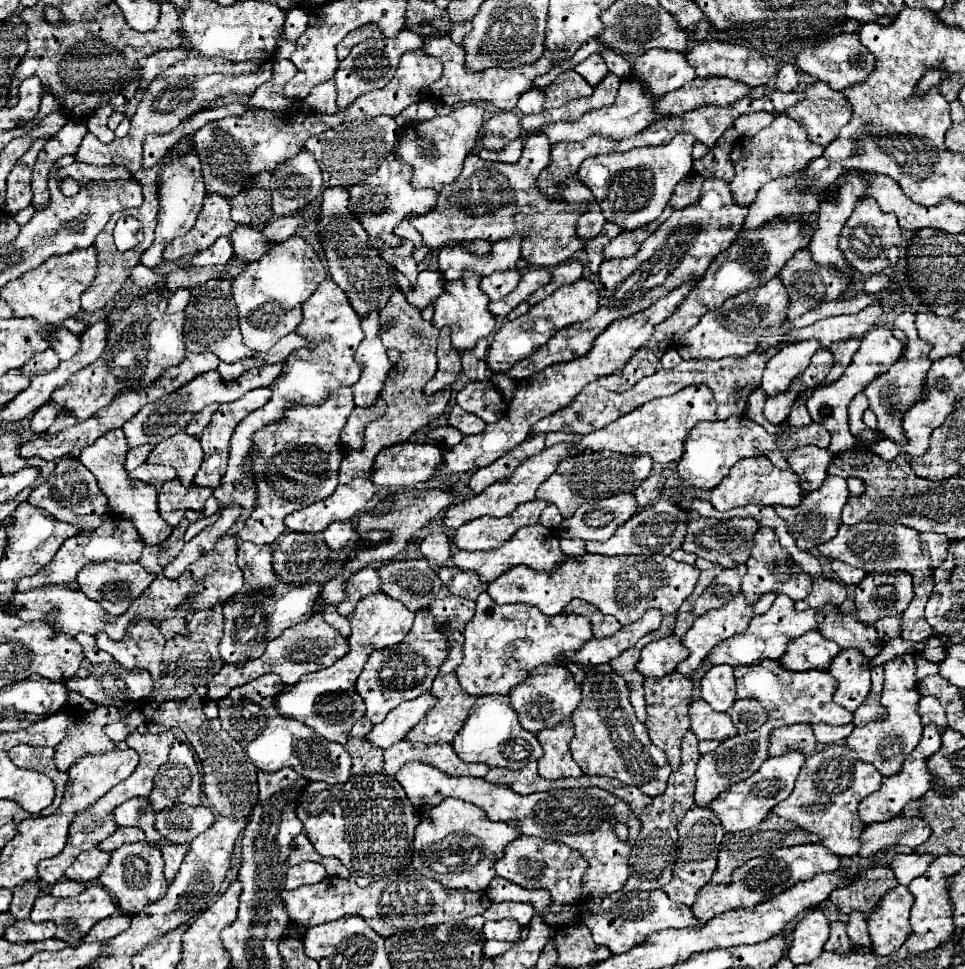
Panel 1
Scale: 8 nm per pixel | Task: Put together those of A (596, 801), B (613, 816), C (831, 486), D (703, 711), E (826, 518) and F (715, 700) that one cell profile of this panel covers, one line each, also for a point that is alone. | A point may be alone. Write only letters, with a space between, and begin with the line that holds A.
A B
C E
D
F

